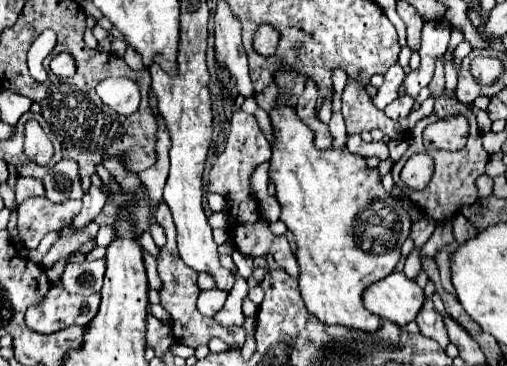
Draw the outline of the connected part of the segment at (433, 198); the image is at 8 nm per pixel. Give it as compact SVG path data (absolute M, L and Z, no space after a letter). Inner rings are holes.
M430 90L430 92L431 95L435 95L434 113L433 115L429 115L429 117L425 117L425 119L421 119L421 121L407 133L407 139L409 139L411 145L409 145L409 149L403 153L403 157L393 165L391 175L393 175L395 185L419 207L419 211L421 211L423 215L427 215L429 219L441 223L441 221L453 219L453 217L459 213L459 209L461 209L463 205L473 205L473 203L477 201L475 179L485 173L485 165L487 165L487 161L489 161L489 153L487 153L487 151L483 149L483 145L481 145L481 131L479 131L479 127L477 127L475 115L469 111L469 107L467 107L467 105L463 107L463 105L457 101L456 97L445 97L443 90ZM455 113L465 115L465 117L469 119L469 137L467 137L467 145L465 145L461 151L453 151L453 153L451 153L451 151L439 151L439 149L427 151L425 145L423 145L423 139L421 139L423 129L425 129L429 123L433 123L433 121L437 121L437 119L455 115ZM415 153L427 153L427 155L435 161L435 173L433 173L433 177L431 177L431 183L421 191L411 191L411 189L405 187L405 183L399 179L401 167L403 167L405 161L407 161L411 155L415 155Z

